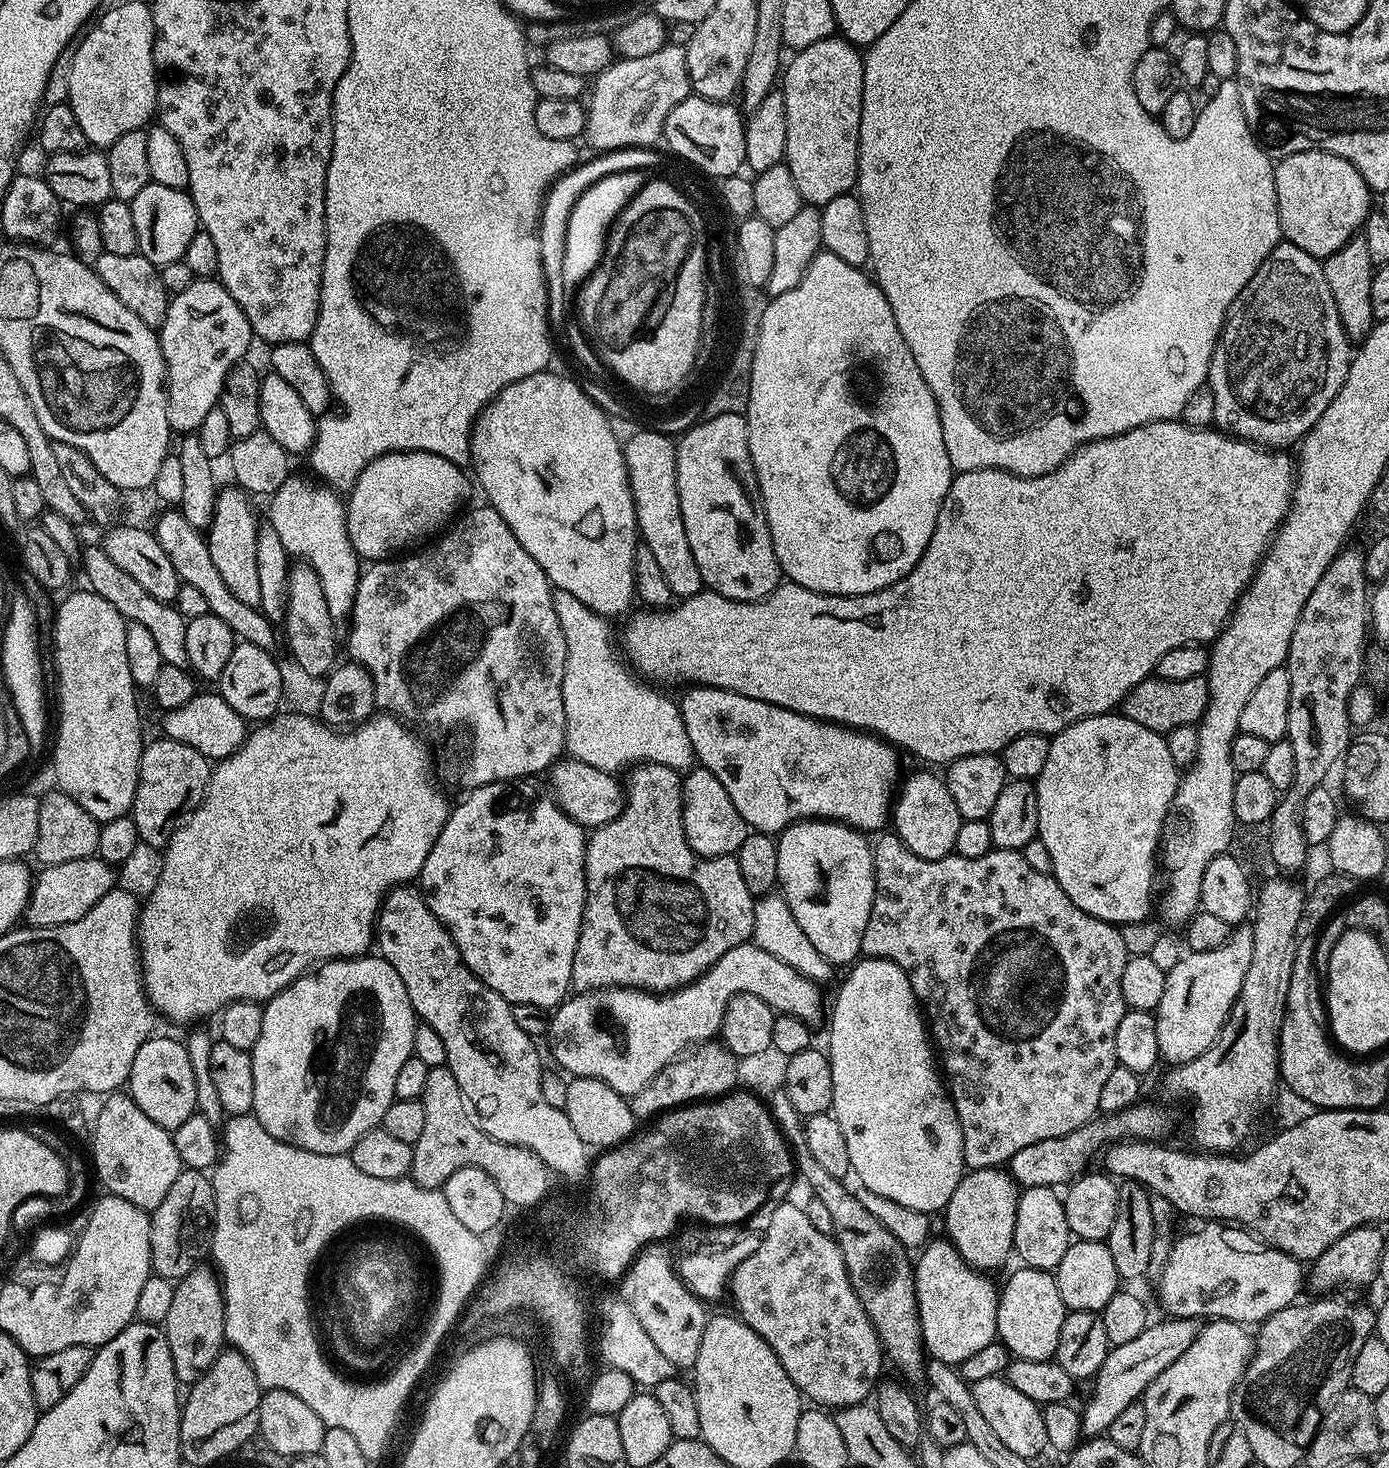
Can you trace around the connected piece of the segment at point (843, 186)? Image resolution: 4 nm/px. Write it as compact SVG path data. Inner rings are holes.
M839 35L814 42L814 46L801 48L793 56L782 72L786 102L784 160L794 174L801 201L808 206L823 206L833 198L849 195L856 186L864 57L857 45Z

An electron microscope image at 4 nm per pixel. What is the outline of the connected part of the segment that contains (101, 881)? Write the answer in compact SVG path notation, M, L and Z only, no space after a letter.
M87 856L74 862L58 862L39 869L34 876L32 893L28 899L26 920L33 928L62 926L66 922L78 922L94 902L112 891L117 883L113 865L99 856Z

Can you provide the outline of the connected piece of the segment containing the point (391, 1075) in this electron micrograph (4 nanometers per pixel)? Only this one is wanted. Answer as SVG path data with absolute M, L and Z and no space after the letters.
M365 954L351 956L348 960L327 960L299 976L290 986L286 986L263 1005L262 1034L258 1034L258 1042L252 1047L252 1069L254 1070L254 1102L251 1115L266 1130L266 1134L274 1134L282 1142L286 1142L295 1148L301 1148L314 1154L326 1154L327 1156L342 1156L351 1153L354 1142L362 1138L362 1134L369 1132L371 1128L379 1128L384 1123L386 1110L390 1110L392 1101L396 1099L394 1082L406 1058L410 1058L414 1046L414 1034L418 1027L418 1017L412 1008L410 994L406 994L406 986L402 986L402 978L398 978L398 970L390 966L384 957L379 954Z

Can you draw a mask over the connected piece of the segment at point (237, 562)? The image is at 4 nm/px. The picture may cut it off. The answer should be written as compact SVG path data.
M239 486L221 487L216 494L214 518L206 530L206 539L210 558L214 566L218 566L218 574L222 574L222 582L226 582L226 590L253 606L259 605L257 553L258 536L261 525L256 522L256 512L252 509L249 493Z

